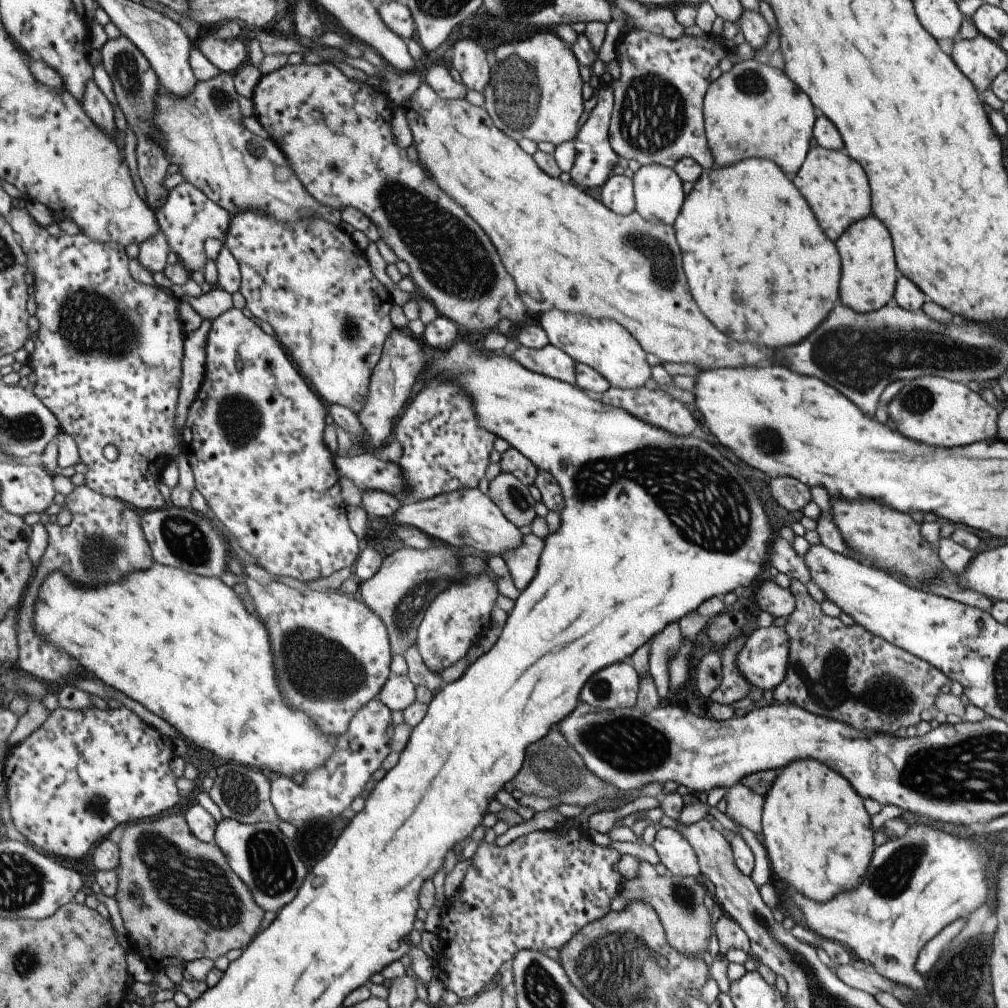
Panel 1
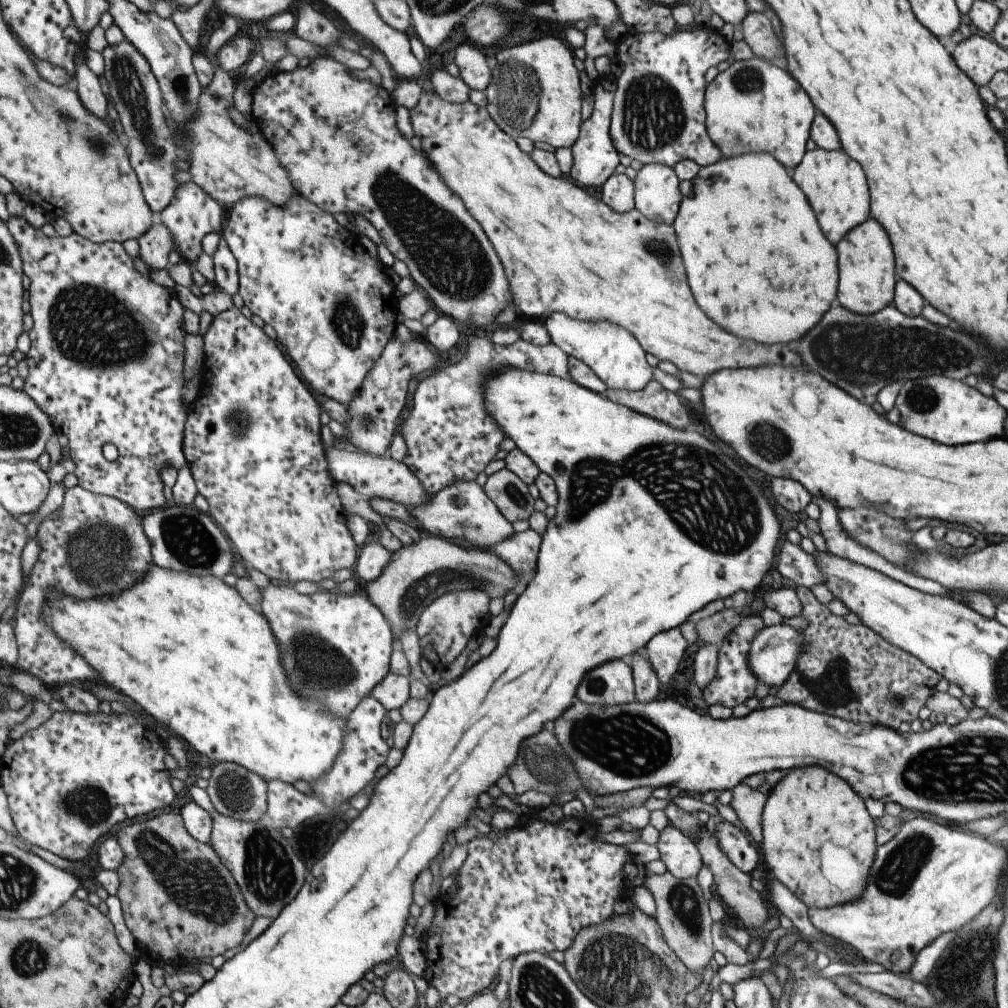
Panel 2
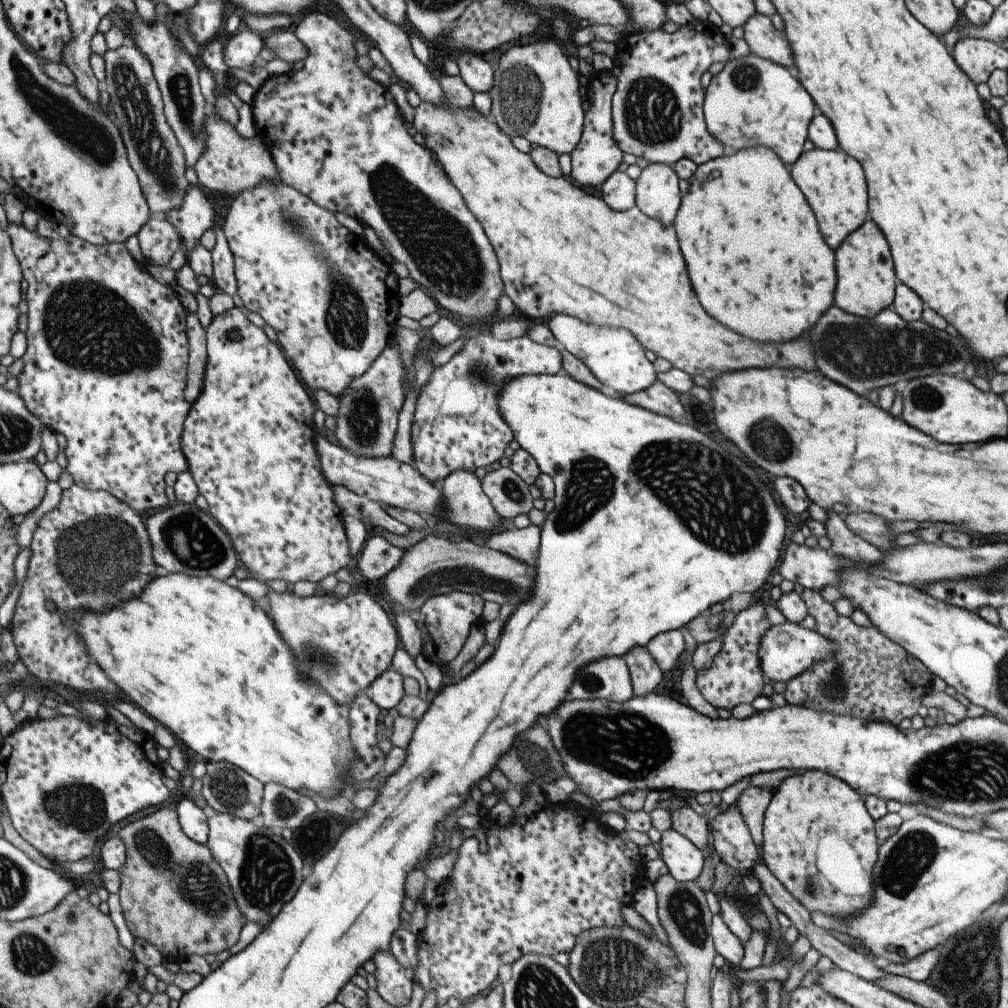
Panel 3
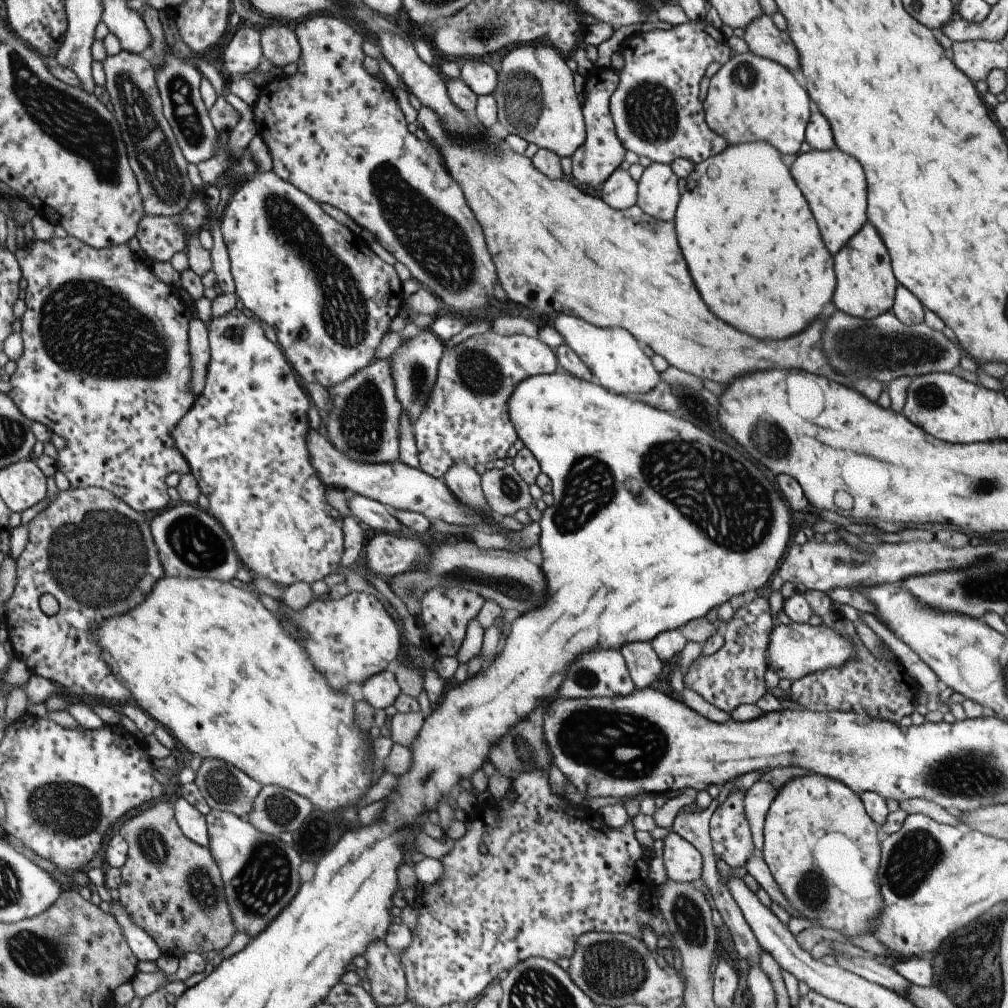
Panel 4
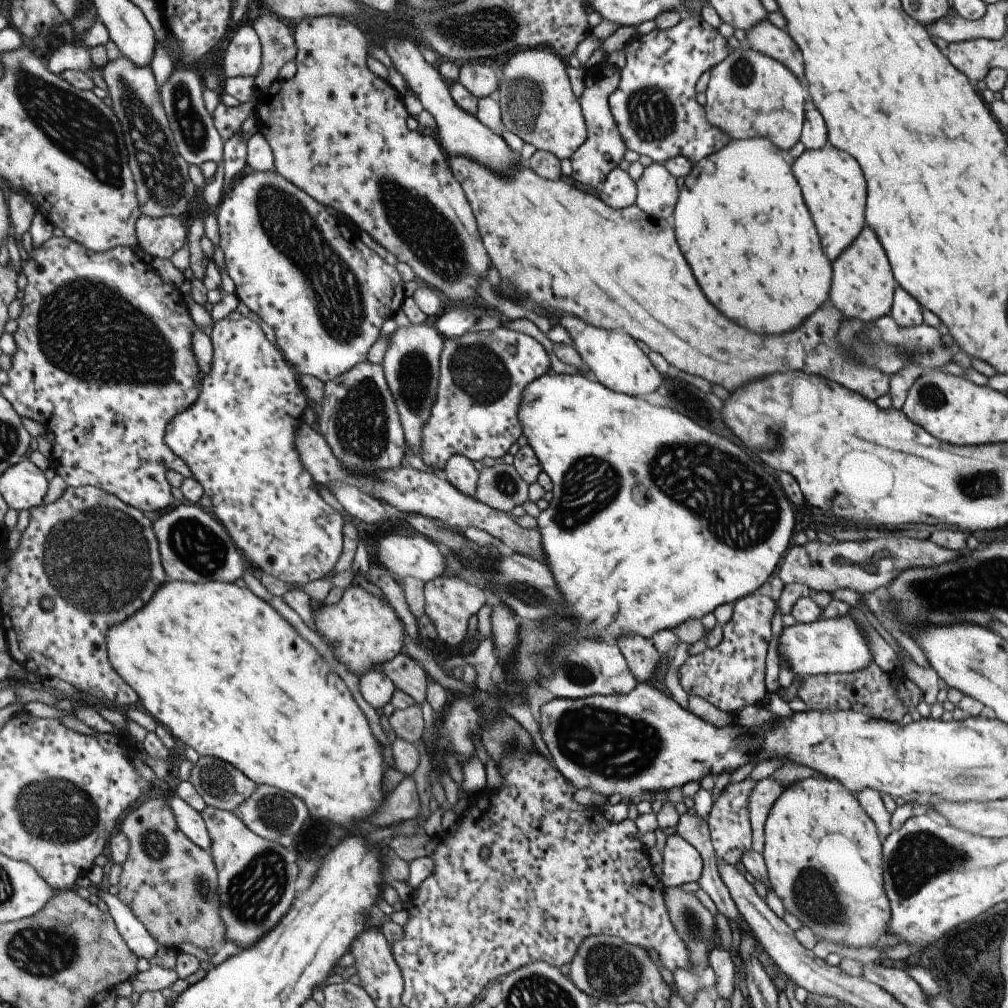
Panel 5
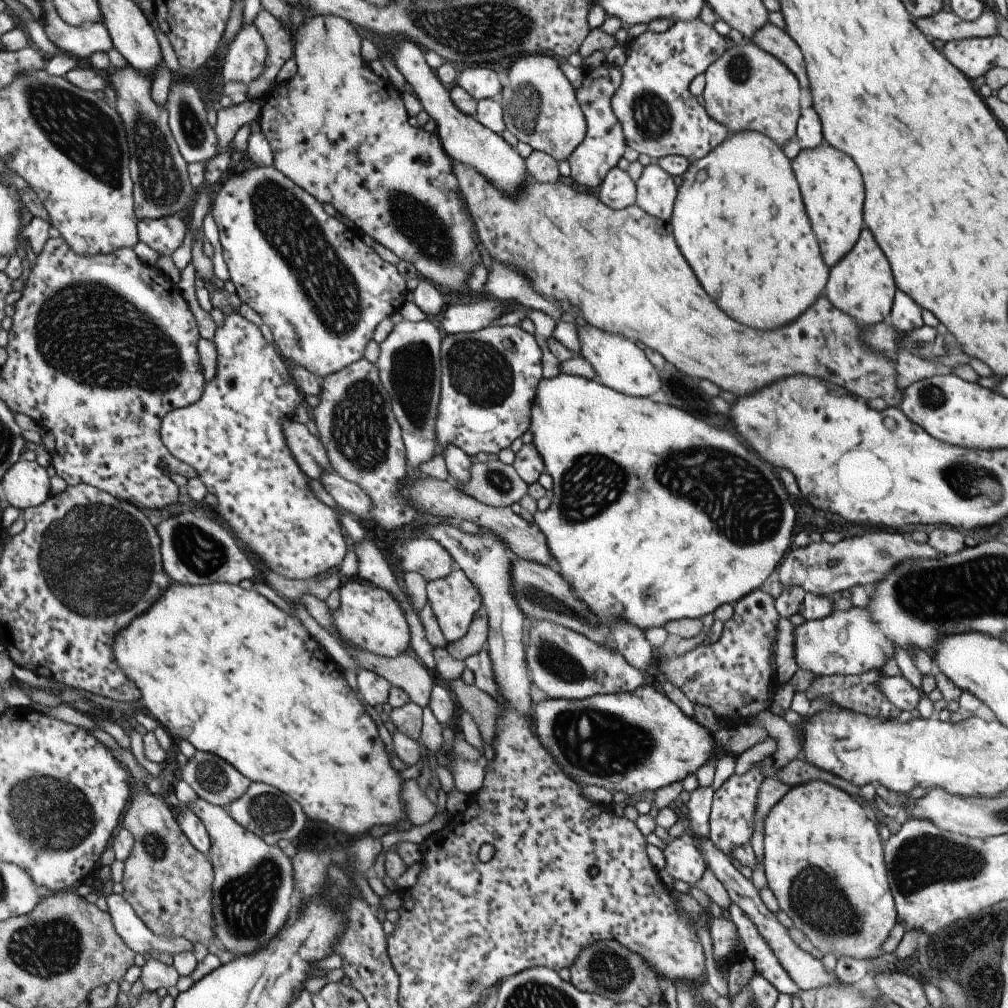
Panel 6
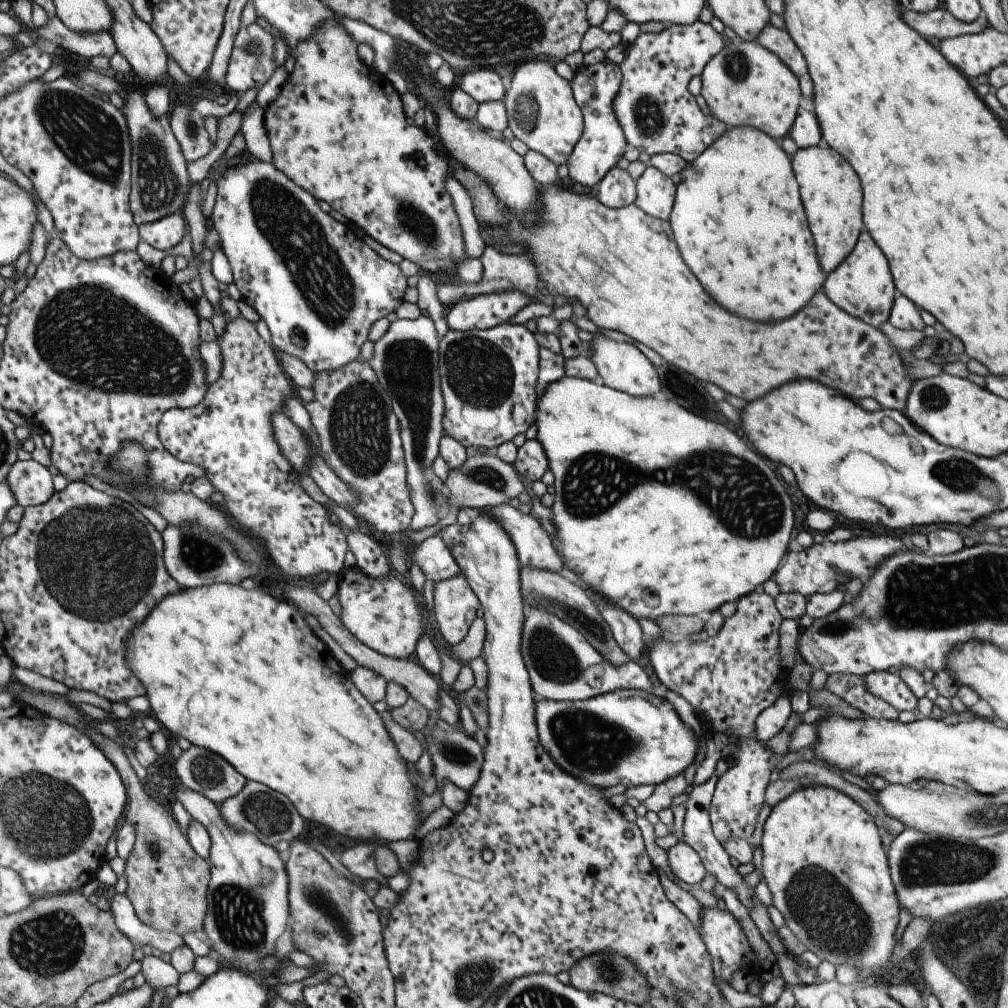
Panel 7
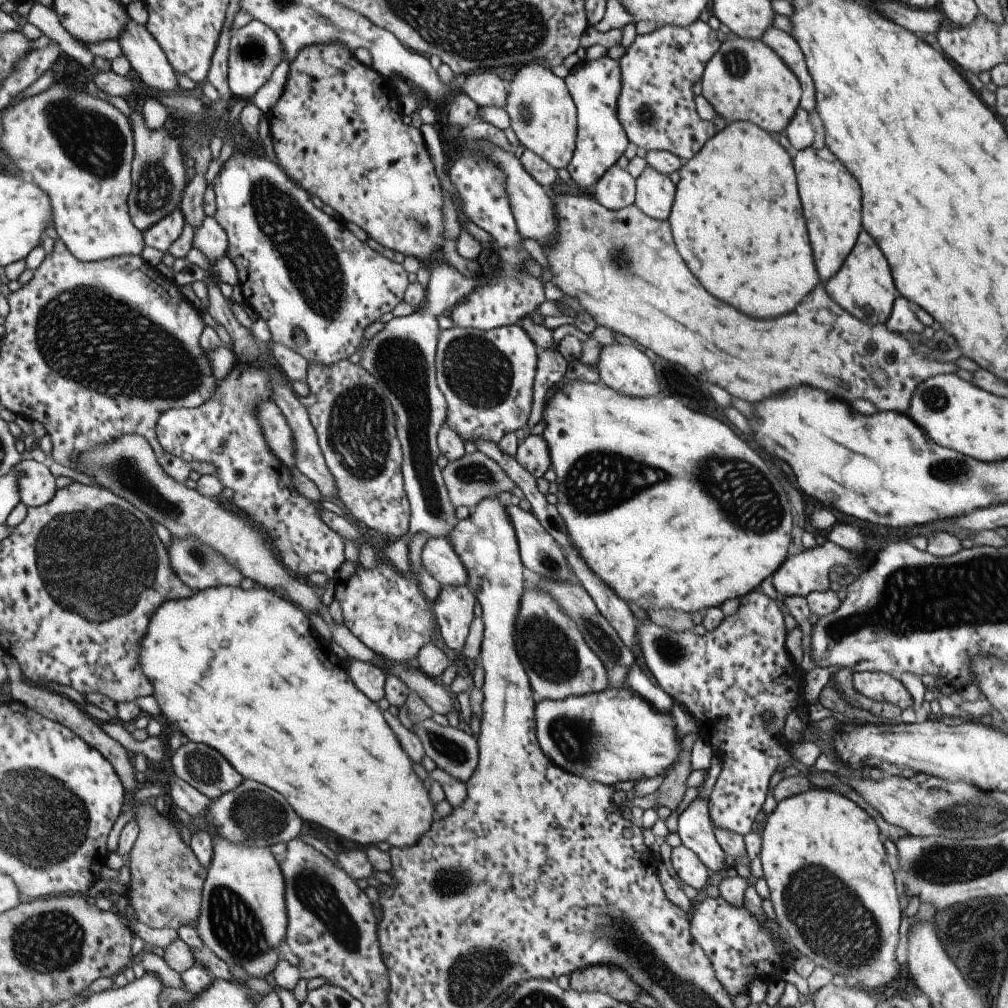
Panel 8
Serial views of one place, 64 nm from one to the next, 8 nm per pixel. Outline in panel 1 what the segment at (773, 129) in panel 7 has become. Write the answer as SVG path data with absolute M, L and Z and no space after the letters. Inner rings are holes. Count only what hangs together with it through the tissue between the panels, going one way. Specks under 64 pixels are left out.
M748 59L732 64L728 72L709 83L702 98L703 128L705 142L711 150L713 167L723 168L737 164L746 158L771 160L783 171L783 174L795 174L804 161L809 148L815 114L809 98L781 72L781 70Z

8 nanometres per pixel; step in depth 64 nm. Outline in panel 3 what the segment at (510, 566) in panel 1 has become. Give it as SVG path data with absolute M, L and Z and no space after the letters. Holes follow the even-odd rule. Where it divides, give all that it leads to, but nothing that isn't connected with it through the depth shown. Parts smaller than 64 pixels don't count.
M528 525L526 528L506 530L501 534L481 538L479 543L487 548L501 552L513 560L533 566L535 552L538 552L540 527Z

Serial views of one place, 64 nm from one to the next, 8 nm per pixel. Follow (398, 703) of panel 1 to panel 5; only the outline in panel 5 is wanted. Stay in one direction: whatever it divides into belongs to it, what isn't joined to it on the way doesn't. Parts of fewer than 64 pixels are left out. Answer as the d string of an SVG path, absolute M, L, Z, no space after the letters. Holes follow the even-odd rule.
M369 669L361 673L358 679L359 691L363 700L373 709L382 708L390 702L395 688L384 673Z

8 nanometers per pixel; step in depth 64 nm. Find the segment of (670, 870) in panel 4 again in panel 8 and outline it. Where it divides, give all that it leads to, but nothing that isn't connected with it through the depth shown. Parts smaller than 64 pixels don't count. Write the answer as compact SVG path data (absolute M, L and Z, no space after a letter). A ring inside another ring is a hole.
M680 845L672 848L669 862L671 862L677 878L681 879L681 882L687 886L697 889L697 891L708 879L709 871L707 868L685 846Z

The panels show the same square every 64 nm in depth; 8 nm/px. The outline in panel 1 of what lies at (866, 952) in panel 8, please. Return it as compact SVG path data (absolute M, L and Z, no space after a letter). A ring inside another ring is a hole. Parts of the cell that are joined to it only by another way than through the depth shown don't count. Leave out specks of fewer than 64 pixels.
M803 758L779 769L763 799L760 818L763 846L768 858L771 877L803 894L813 902L827 902L839 892L859 886L874 852L873 830L863 799L841 774L813 760Z

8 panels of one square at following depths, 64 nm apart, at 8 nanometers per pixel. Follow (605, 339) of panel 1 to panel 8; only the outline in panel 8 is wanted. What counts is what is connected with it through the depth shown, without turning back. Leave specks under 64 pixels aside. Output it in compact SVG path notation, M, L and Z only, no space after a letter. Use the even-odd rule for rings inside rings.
M631 344L601 345L596 365L600 383L618 394L634 398L657 395L653 364L649 358Z

